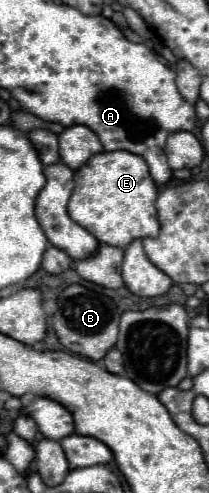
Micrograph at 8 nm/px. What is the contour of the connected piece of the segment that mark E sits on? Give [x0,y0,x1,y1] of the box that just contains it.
[68,151,158,249]

